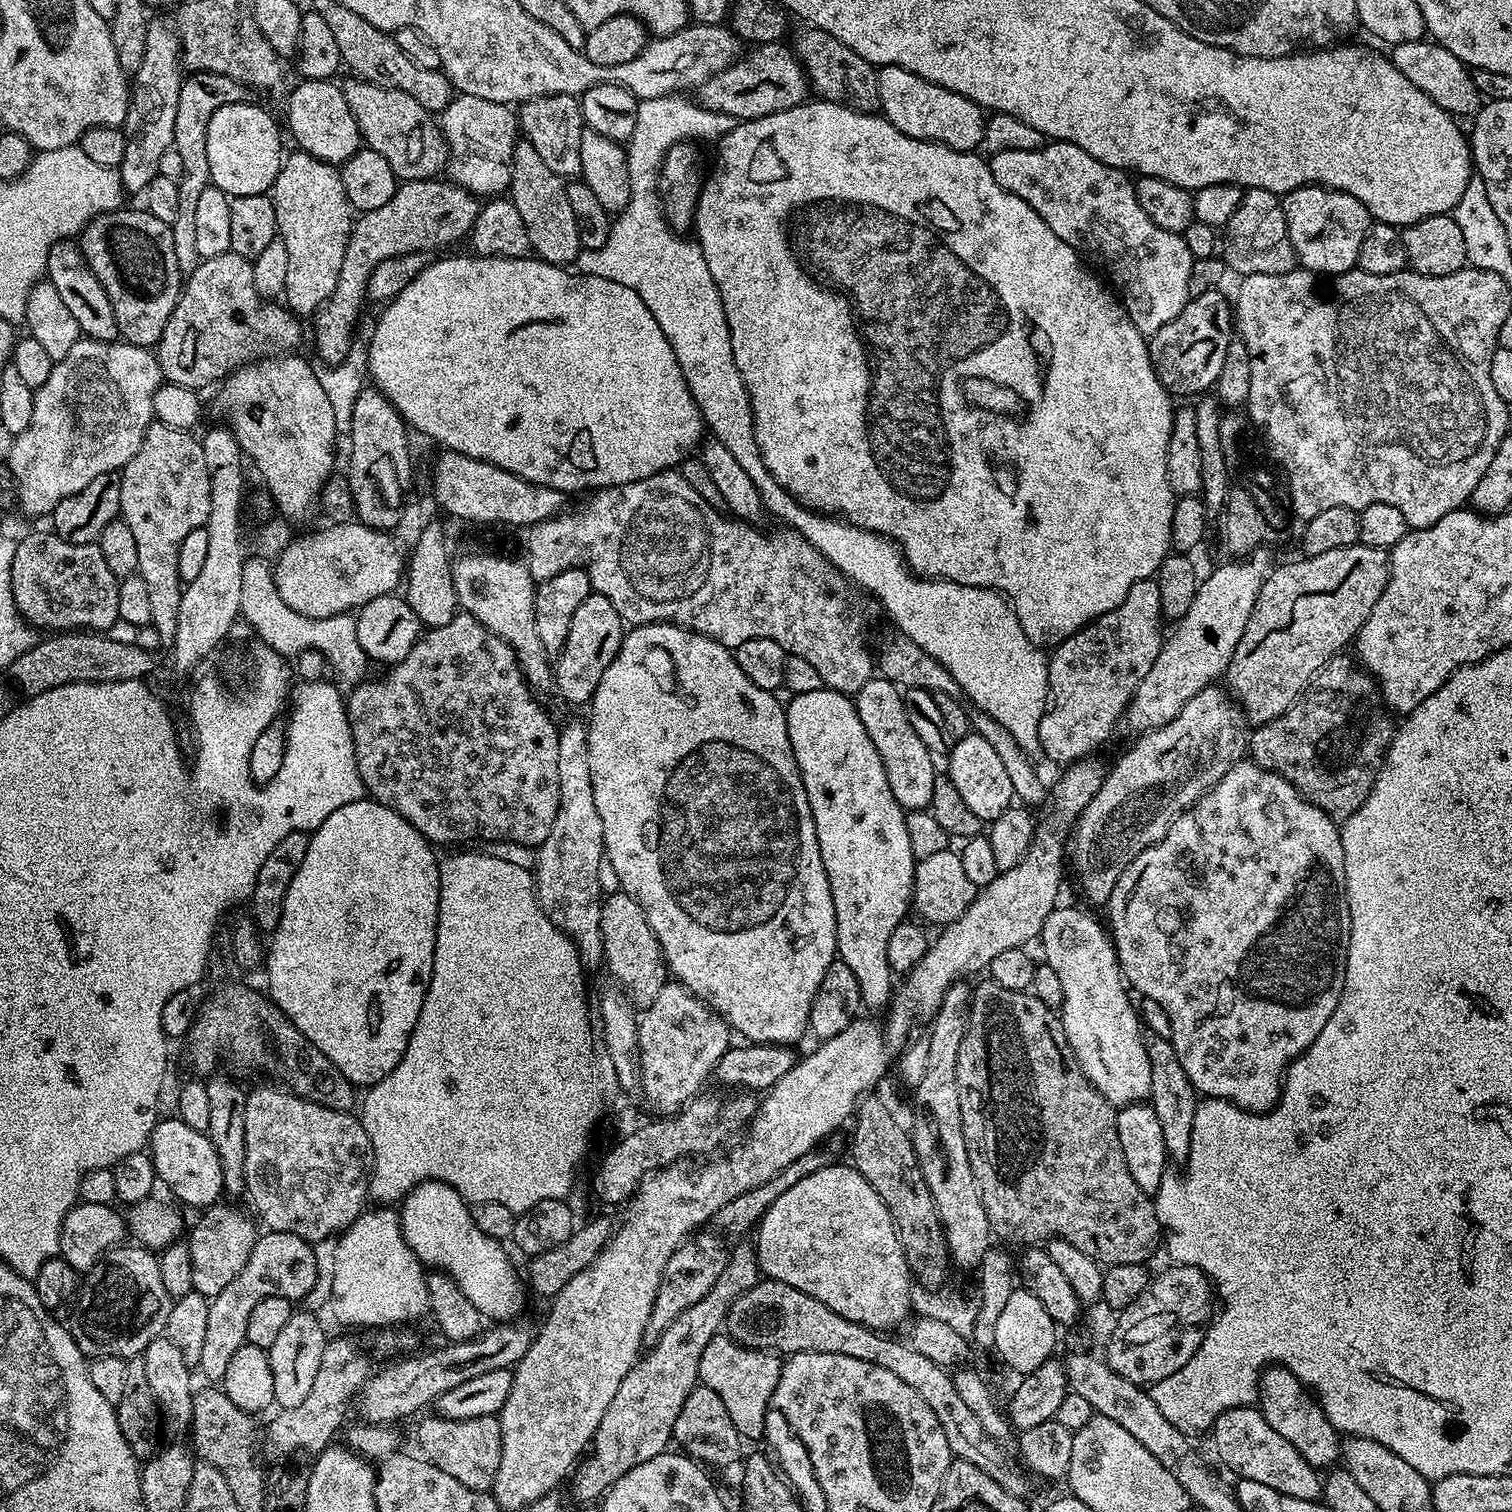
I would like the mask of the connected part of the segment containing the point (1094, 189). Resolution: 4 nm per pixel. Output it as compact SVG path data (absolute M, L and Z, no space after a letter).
M1067 140L1045 143L1044 147L1033 152L1030 150L1006 150L1005 152L991 153L988 168L994 174L994 182L998 182L998 186L1002 186L1002 190L1022 198L1022 202L1026 202L1026 206L1030 206L1030 210L1034 210L1034 214L1038 214L1038 218L1042 218L1042 222L1046 222L1046 226L1050 226L1050 230L1054 230L1054 234L1058 234L1058 238L1062 238L1062 242L1066 242L1066 246L1070 246L1073 250L1079 252L1085 261L1091 262L1093 260L1108 275L1109 281L1107 280L1107 283L1118 293L1124 309L1130 314L1130 318L1134 322L1134 326L1138 326L1138 330L1146 338L1151 338L1158 330L1162 330L1162 326L1166 326L1166 322L1170 322L1174 318L1178 318L1178 314L1182 314L1182 310L1190 299L1188 287L1190 286L1192 255L1181 233L1162 230L1162 226L1154 226L1154 222L1150 222L1146 210L1142 210L1142 206L1138 206L1136 185L1131 179L1128 181L1129 173L1127 171L1111 168L1102 162L1098 162L1098 158L1086 154L1086 150L1082 150L1077 144L1068 143Z

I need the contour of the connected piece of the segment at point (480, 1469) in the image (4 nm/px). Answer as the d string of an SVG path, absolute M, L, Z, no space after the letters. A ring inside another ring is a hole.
M429 1415L429 1420L420 1424L419 1451L438 1470L451 1474L462 1486L470 1486L475 1492L488 1492L494 1482L494 1474L498 1472L498 1462L502 1456L502 1430L500 1421L496 1416L483 1416L482 1418L466 1418L465 1420L451 1420L445 1416Z

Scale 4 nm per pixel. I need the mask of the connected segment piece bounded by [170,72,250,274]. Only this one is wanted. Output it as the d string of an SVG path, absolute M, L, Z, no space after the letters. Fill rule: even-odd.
M197 72L189 75L181 83L178 94L178 115L174 118L174 142L172 147L182 154L182 174L178 181L178 218L170 226L174 238L176 265L181 273L187 274L200 264L198 246L198 229L194 227L194 213L198 211L198 198L202 190L210 187L210 158L206 158L206 134L210 118L223 104L235 104L249 99L249 85L229 76L219 76L213 72ZM189 79L189 80L188 80Z

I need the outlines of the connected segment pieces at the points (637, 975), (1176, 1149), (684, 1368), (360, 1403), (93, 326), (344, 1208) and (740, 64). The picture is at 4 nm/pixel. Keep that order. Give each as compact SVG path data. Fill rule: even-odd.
M619 890L613 896L605 895L600 905L600 929L604 943L604 960L608 972L617 980L619 991L623 993L633 1009L643 1010L658 998L658 990L669 983L668 965L664 963L664 955L660 949L658 938L654 938L654 930L650 930L650 922L646 922L646 914L634 898L630 898Z
M1149 1035L1146 1040L1146 1054L1150 1058L1148 1100L1162 1129L1162 1142L1166 1142L1168 1159L1172 1162L1187 1161L1190 1154L1190 1138L1194 1134L1194 1114L1198 1103L1198 1093L1190 1082L1186 1070L1182 1070L1181 1053L1172 1040L1163 1040L1157 1036Z
M751 1243L740 1244L736 1249L727 1253L725 1268L718 1275L718 1280L714 1282L713 1288L706 1293L694 1306L682 1310L666 1330L662 1330L659 1336L655 1337L652 1349L645 1351L637 1359L636 1363L622 1378L618 1386L618 1394L614 1394L614 1399L610 1401L610 1406L606 1406L606 1414L602 1414L602 1422L598 1422L598 1430L592 1438L590 1451L577 1463L571 1473L572 1496L582 1503L588 1504L599 1501L605 1492L609 1492L634 1466L642 1466L642 1462L650 1462L650 1458L660 1456L673 1443L674 1422L678 1422L678 1414L682 1410L682 1402L691 1394L692 1389L697 1387L700 1378L700 1359L702 1350L721 1331L722 1325L727 1321L730 1306L746 1290L750 1290L761 1279L760 1263L756 1260L756 1249Z
M496 1322L491 1325L492 1329L481 1331L479 1336L466 1342L445 1343L445 1348L436 1348L433 1352L428 1352L425 1356L412 1356L409 1360L400 1360L397 1364L392 1364L389 1368L384 1368L380 1373L369 1377L360 1391L354 1397L354 1412L361 1421L366 1424L383 1424L385 1426L395 1425L395 1420L404 1420L407 1416L415 1414L419 1408L426 1404L431 1405L446 1390L454 1390L454 1386L462 1386L462 1382L470 1382L470 1378L478 1378L478 1374L486 1374L490 1370L499 1368L511 1369L526 1354L526 1350L532 1344L534 1335L533 1329L528 1329L521 1322Z
M71 239L61 240L55 244L48 255L47 279L58 290L62 302L70 310L74 322L78 322L81 333L90 340L103 340L116 342L121 339L118 322L114 318L114 306L94 270L86 262L84 253L81 252L79 243Z
M279 1087L256 1088L253 1092L247 1093L244 1101L244 1113L246 1114L246 1170L244 1171L244 1187L247 1199L252 1199L252 1204L256 1207L255 1215L268 1223L267 1227L274 1232L289 1232L298 1238L309 1242L324 1240L327 1236L335 1237L344 1231L349 1224L354 1223L359 1218L361 1212L365 1211L366 1203L369 1199L368 1182L372 1174L372 1143L366 1134L363 1123L359 1119L355 1120L352 1112L335 1112L329 1108L322 1107L312 1100L304 1100L300 1096L294 1096L287 1090Z
M777 42L775 44L762 44L751 49L752 52L739 60L735 60L730 66L726 66L718 74L708 77L698 88L698 100L705 108L730 114L738 122L746 120L757 120L770 114L778 114L787 108L793 108L805 103L810 96L810 85L808 75L804 73L804 68L800 64L795 51L791 47L787 48L787 43Z

